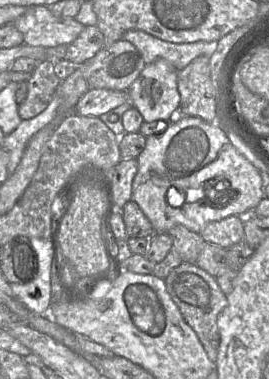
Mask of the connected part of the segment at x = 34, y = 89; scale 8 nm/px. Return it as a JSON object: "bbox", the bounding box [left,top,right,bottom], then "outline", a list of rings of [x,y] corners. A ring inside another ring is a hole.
{"bbox":[18,45,68,120],"outline":[[[68,45],[47,48],[48,58],[37,63],[35,70],[27,80],[28,94],[18,105],[18,113],[22,120],[31,119],[43,112],[62,82],[55,74],[55,62],[67,60]]]}

